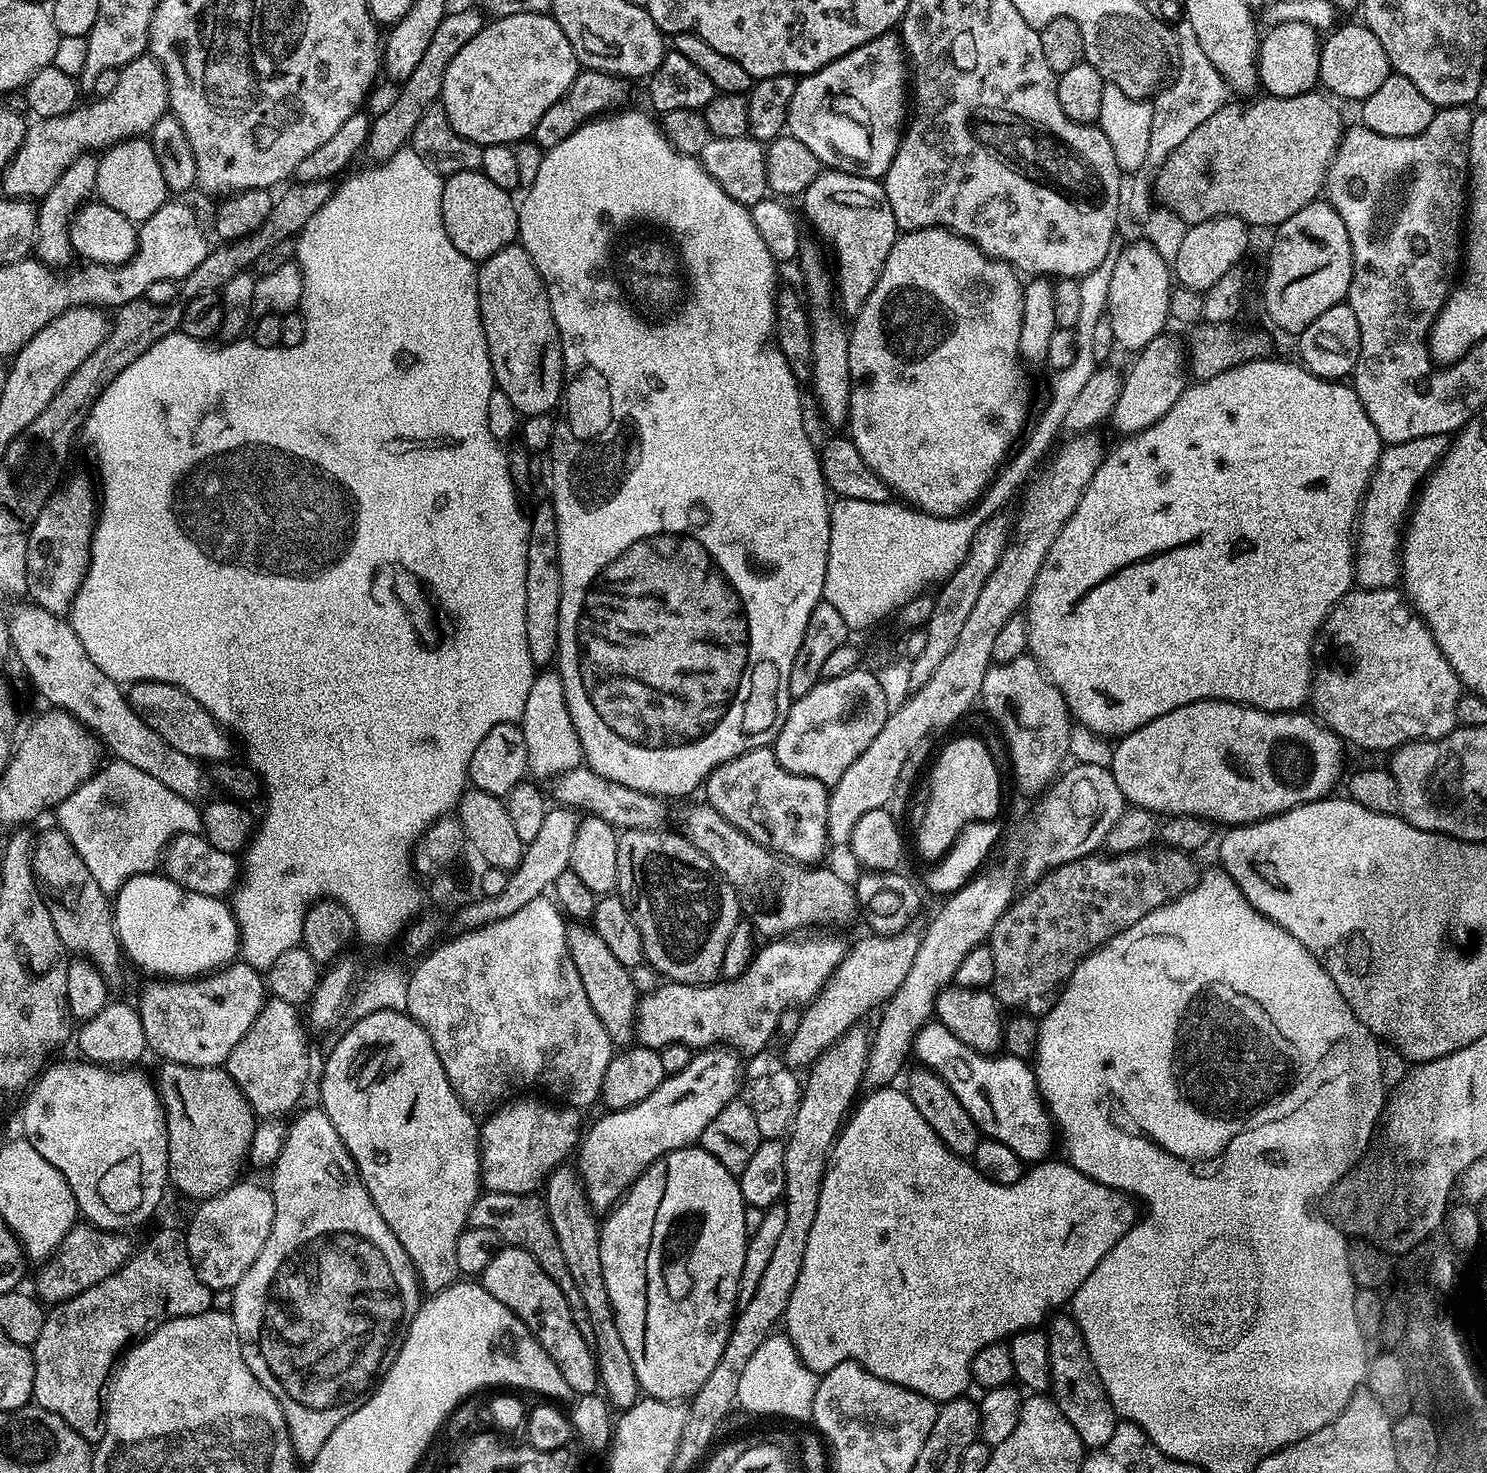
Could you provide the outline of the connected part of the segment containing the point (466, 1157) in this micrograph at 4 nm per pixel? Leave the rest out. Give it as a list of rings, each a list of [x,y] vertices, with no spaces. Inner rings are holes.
[[[382,1010],[364,1016],[361,1020],[349,1023],[349,1025],[349,1028],[344,1032],[344,1037],[333,1046],[332,1053],[329,1054],[328,1061],[324,1064],[324,1077],[320,1080],[321,1102],[319,1101],[319,1103],[322,1105],[323,1112],[330,1118],[330,1122],[334,1122],[334,1130],[338,1130],[346,1150],[354,1158],[362,1182],[366,1186],[370,1198],[376,1203],[376,1209],[382,1214],[386,1226],[390,1226],[390,1230],[394,1230],[394,1234],[402,1242],[413,1268],[416,1269],[421,1289],[428,1294],[441,1292],[461,1279],[462,1273],[458,1264],[456,1240],[469,1227],[468,1211],[472,1208],[477,1196],[481,1195],[482,1192],[480,1183],[480,1130],[477,1117],[469,1112],[456,1096],[455,1090],[452,1089],[446,1078],[444,1067],[434,1050],[431,1038],[417,1020],[413,1020],[411,1016],[404,1012]]]

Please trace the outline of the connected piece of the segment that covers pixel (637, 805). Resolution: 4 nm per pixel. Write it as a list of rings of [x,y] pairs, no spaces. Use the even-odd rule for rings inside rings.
[[[581,766],[555,777],[551,785],[556,795],[555,803],[565,808],[579,810],[589,816],[597,816],[617,830],[650,830],[659,832],[665,827],[669,801],[662,796],[651,796],[648,792],[622,786],[610,778],[600,776],[592,768]]]

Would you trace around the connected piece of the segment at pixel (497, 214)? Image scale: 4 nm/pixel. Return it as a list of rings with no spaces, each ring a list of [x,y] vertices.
[[[455,172],[453,176],[444,180],[442,190],[442,222],[446,226],[446,234],[466,258],[474,262],[489,260],[498,250],[502,250],[506,245],[513,243],[517,239],[520,230],[520,214],[517,201],[513,193],[502,190],[502,186],[494,186],[490,178],[486,178],[483,172]]]

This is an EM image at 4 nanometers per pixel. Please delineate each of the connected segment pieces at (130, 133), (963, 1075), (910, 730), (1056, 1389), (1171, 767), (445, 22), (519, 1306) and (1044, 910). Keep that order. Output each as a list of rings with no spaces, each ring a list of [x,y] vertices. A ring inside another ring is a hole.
[[[150,54],[134,58],[118,71],[118,83],[114,90],[105,96],[92,98],[89,104],[81,103],[71,108],[66,114],[57,116],[45,116],[37,119],[36,124],[29,123],[24,130],[24,141],[16,151],[16,156],[8,164],[8,168],[2,173],[4,180],[3,195],[8,198],[42,198],[62,178],[66,166],[85,154],[96,154],[101,150],[107,150],[114,144],[120,144],[123,140],[144,138],[151,133],[154,122],[162,118],[169,111],[168,107],[168,83],[164,78],[164,71],[160,69],[160,63]]]
[[[929,1022],[921,1028],[916,1036],[914,1056],[948,1084],[987,1139],[1006,1142],[1006,1146],[1025,1162],[1043,1162],[1053,1155],[1054,1121],[1040,1096],[1036,1074],[1029,1061],[1007,1054],[993,1058],[976,1052],[966,1046],[966,1042],[954,1038],[954,1034],[939,1022]]]
[[[1089,430],[1069,435],[1069,440],[1064,445],[1061,443],[1051,453],[1047,463],[1029,479],[1018,500],[1020,513],[1017,514],[1016,520],[1014,516],[1014,523],[1010,528],[1010,539],[1001,557],[998,558],[998,564],[986,578],[982,590],[979,591],[978,602],[974,603],[966,626],[958,635],[953,650],[939,663],[938,670],[934,671],[930,680],[921,689],[913,691],[908,696],[909,700],[901,708],[893,707],[889,711],[882,730],[878,730],[878,738],[874,738],[874,742],[870,742],[870,746],[866,746],[866,750],[862,750],[862,754],[858,754],[858,758],[854,758],[850,770],[846,770],[846,774],[842,774],[842,778],[838,778],[838,782],[831,785],[828,793],[828,838],[833,845],[847,845],[855,823],[870,810],[885,807],[894,791],[895,783],[899,780],[902,766],[910,758],[911,751],[918,742],[922,741],[922,738],[936,734],[939,728],[950,727],[955,720],[960,720],[967,714],[968,707],[972,703],[980,700],[982,678],[986,678],[992,664],[992,650],[998,630],[1002,630],[1002,626],[1006,626],[1010,617],[1017,615],[1027,605],[1030,590],[1042,570],[1042,562],[1046,558],[1050,546],[1054,546],[1054,538],[1058,538],[1062,526],[1066,526],[1066,522],[1074,514],[1082,494],[1088,489],[1089,482],[1092,481],[1098,466],[1105,458],[1106,447],[1104,448],[1103,442],[1095,434],[1095,431]]]
[[[1071,1315],[1056,1316],[1047,1321],[1048,1366],[1052,1381],[1050,1383],[1051,1399],[1056,1401],[1058,1410],[1066,1414],[1066,1422],[1074,1426],[1074,1434],[1084,1443],[1085,1449],[1100,1448],[1116,1429],[1118,1417],[1106,1390],[1102,1386],[1102,1378],[1098,1378],[1098,1370],[1090,1358],[1090,1350],[1085,1333]]]
[[[1199,700],[1186,706],[1178,706],[1178,710],[1170,710],[1170,714],[1162,714],[1162,718],[1154,718],[1146,726],[1134,730],[1129,736],[1119,737],[1116,749],[1112,752],[1112,764],[1110,771],[1114,782],[1118,782],[1118,790],[1122,790],[1125,801],[1137,808],[1145,808],[1148,812],[1154,812],[1161,817],[1181,816],[1190,814],[1219,826],[1239,826],[1241,824],[1257,824],[1260,820],[1269,820],[1271,816],[1277,816],[1288,812],[1291,808],[1297,808],[1299,804],[1308,804],[1311,800],[1322,800],[1329,795],[1328,792],[1336,784],[1340,776],[1340,767],[1344,764],[1344,748],[1339,736],[1321,722],[1315,715],[1307,716],[1304,710],[1268,711],[1262,708],[1254,708],[1242,704],[1234,704],[1231,700]]]
[[[452,10],[444,15],[442,22],[438,22],[438,30],[434,30],[434,38],[430,38],[430,47],[422,53],[418,67],[410,74],[410,78],[406,78],[399,85],[400,93],[393,98],[392,105],[377,120],[371,121],[366,152],[374,156],[372,158],[375,161],[388,160],[398,149],[405,147],[411,141],[414,126],[418,126],[422,114],[426,114],[428,107],[440,100],[440,91],[444,85],[448,63],[486,23],[485,17],[479,11],[476,12]]]
[[[511,1246],[501,1247],[484,1268],[482,1283],[487,1292],[494,1294],[502,1306],[511,1310],[532,1331],[542,1350],[554,1358],[554,1366],[562,1370],[562,1378],[570,1382],[573,1393],[585,1396],[597,1391],[600,1373],[594,1349],[589,1340],[582,1338],[582,1330],[578,1330],[574,1314],[570,1314],[570,1306],[562,1290],[558,1290],[554,1278],[550,1278],[550,1274],[538,1266],[529,1252]]]
[[[1163,846],[1140,848],[1121,856],[1089,854],[1071,860],[1057,868],[1051,868],[1045,876],[1031,885],[1029,892],[1015,897],[1008,909],[998,918],[986,946],[994,958],[994,978],[990,991],[1005,1009],[1016,1008],[1017,1013],[1033,1018],[1043,1018],[1056,1004],[1062,986],[1074,974],[1074,970],[1092,952],[1097,952],[1113,936],[1125,932],[1134,922],[1146,914],[1175,899],[1196,884],[1198,871],[1192,865],[1193,857],[1177,848]]]

